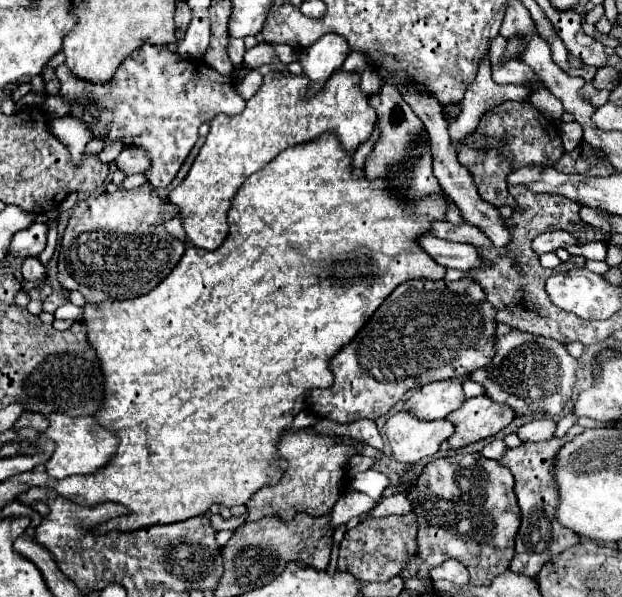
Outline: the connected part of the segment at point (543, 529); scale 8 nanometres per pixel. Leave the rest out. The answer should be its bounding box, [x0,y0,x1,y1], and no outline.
[499,425,583,579]

